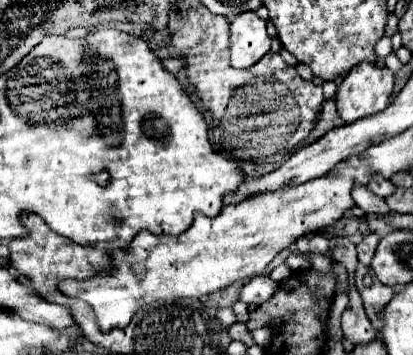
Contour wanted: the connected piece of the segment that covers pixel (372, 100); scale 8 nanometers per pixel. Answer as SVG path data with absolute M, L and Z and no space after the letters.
M373 63L355 65L351 73L337 87L335 103L341 119L351 123L355 119L383 111L393 93L393 71L377 69Z

